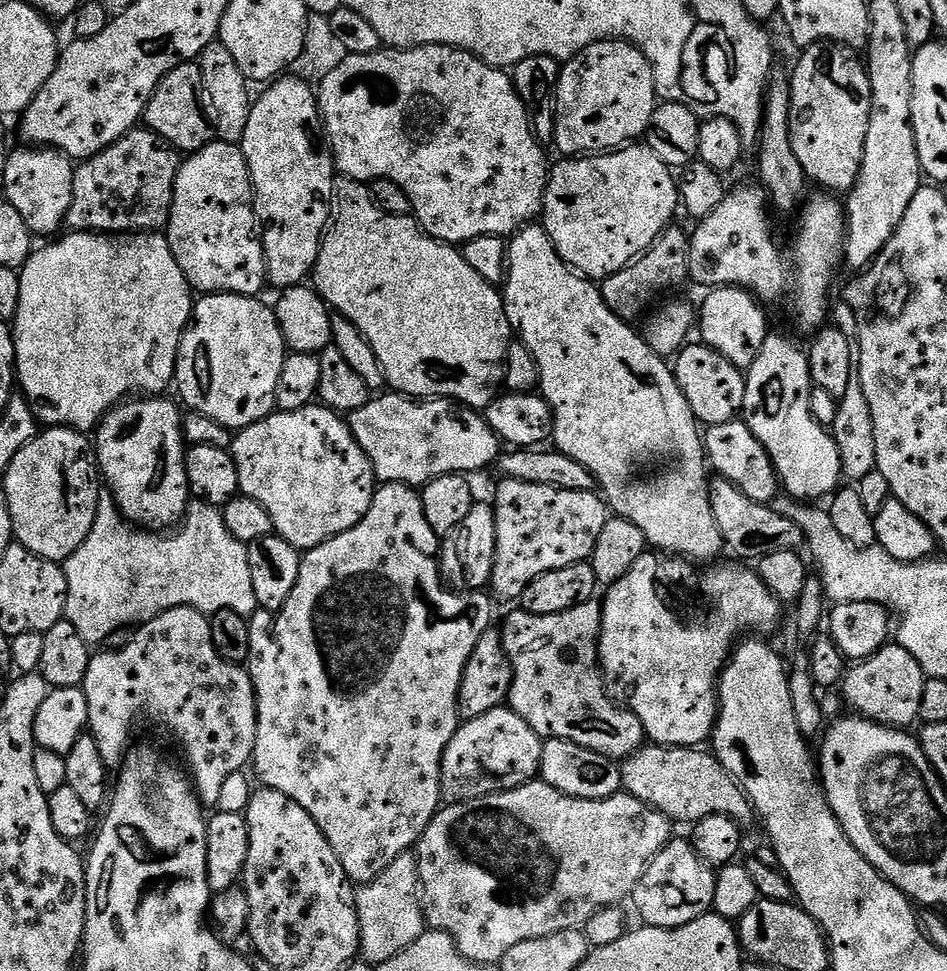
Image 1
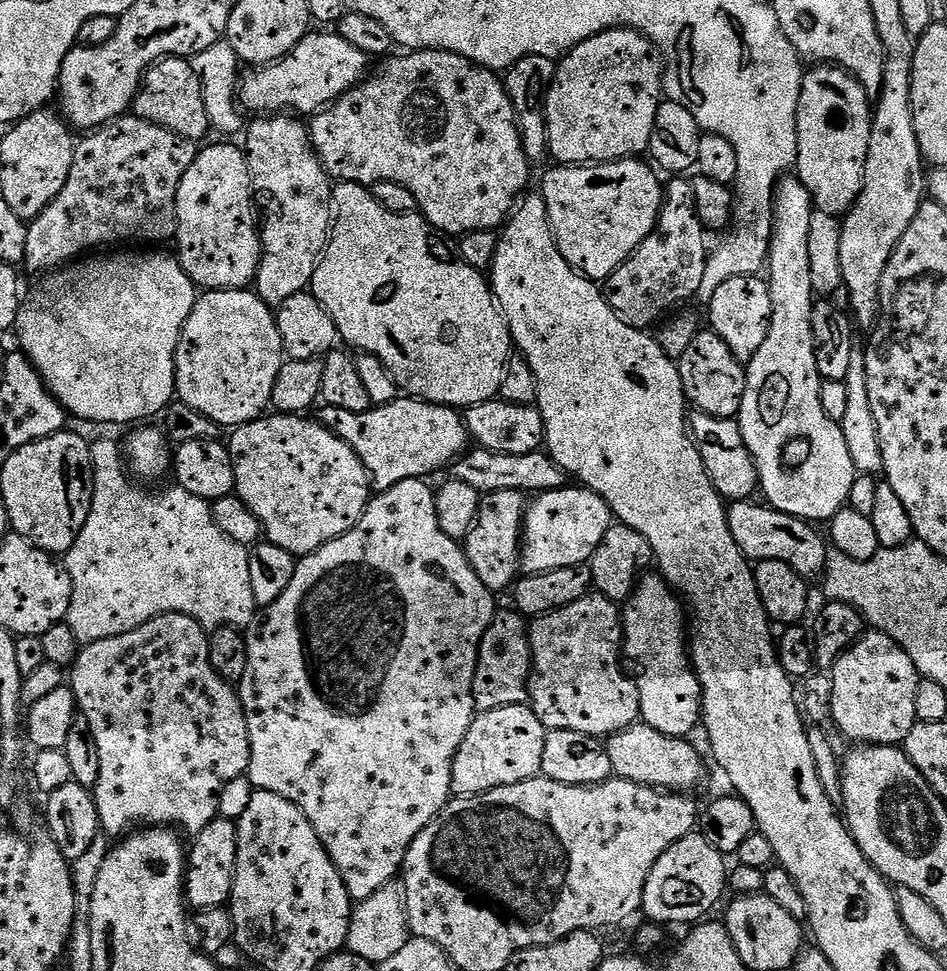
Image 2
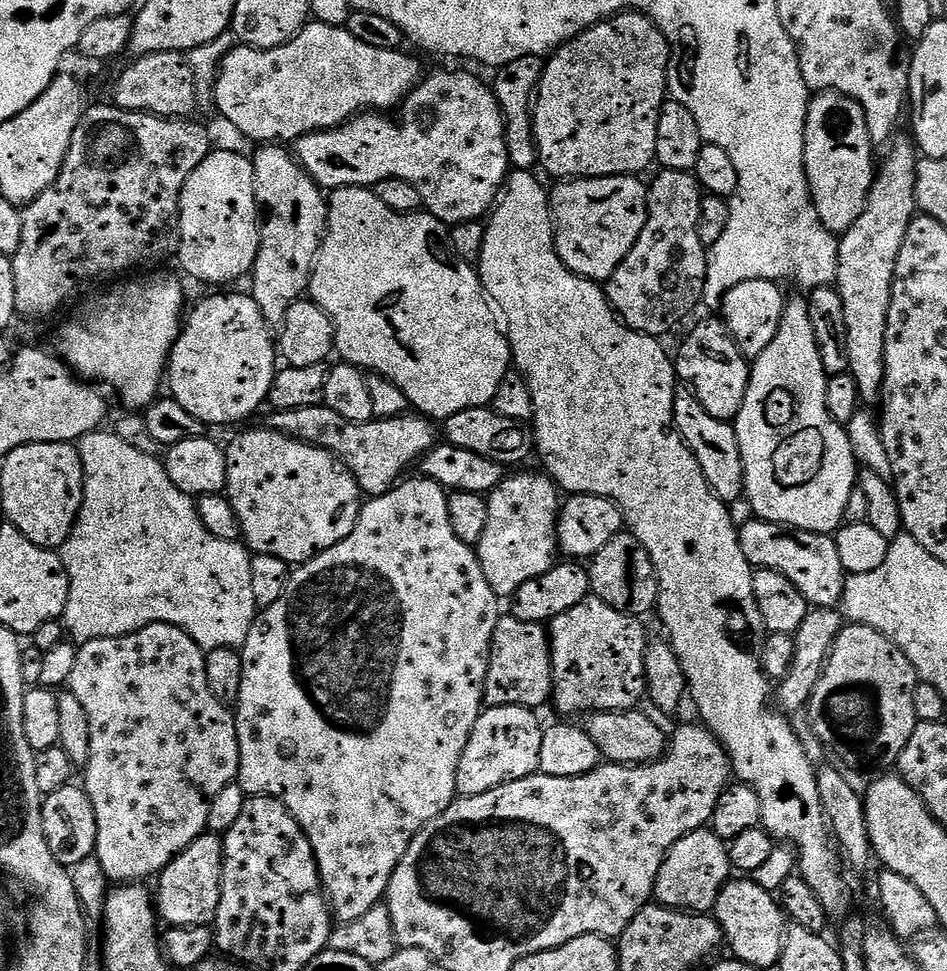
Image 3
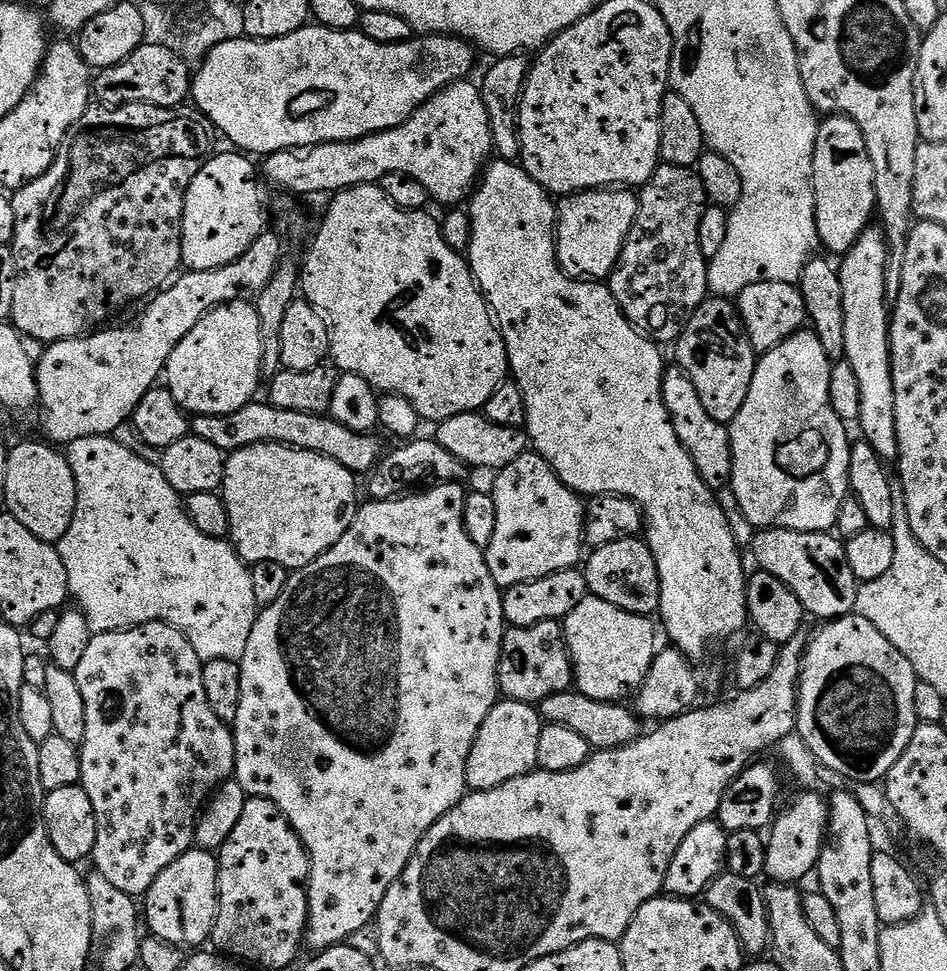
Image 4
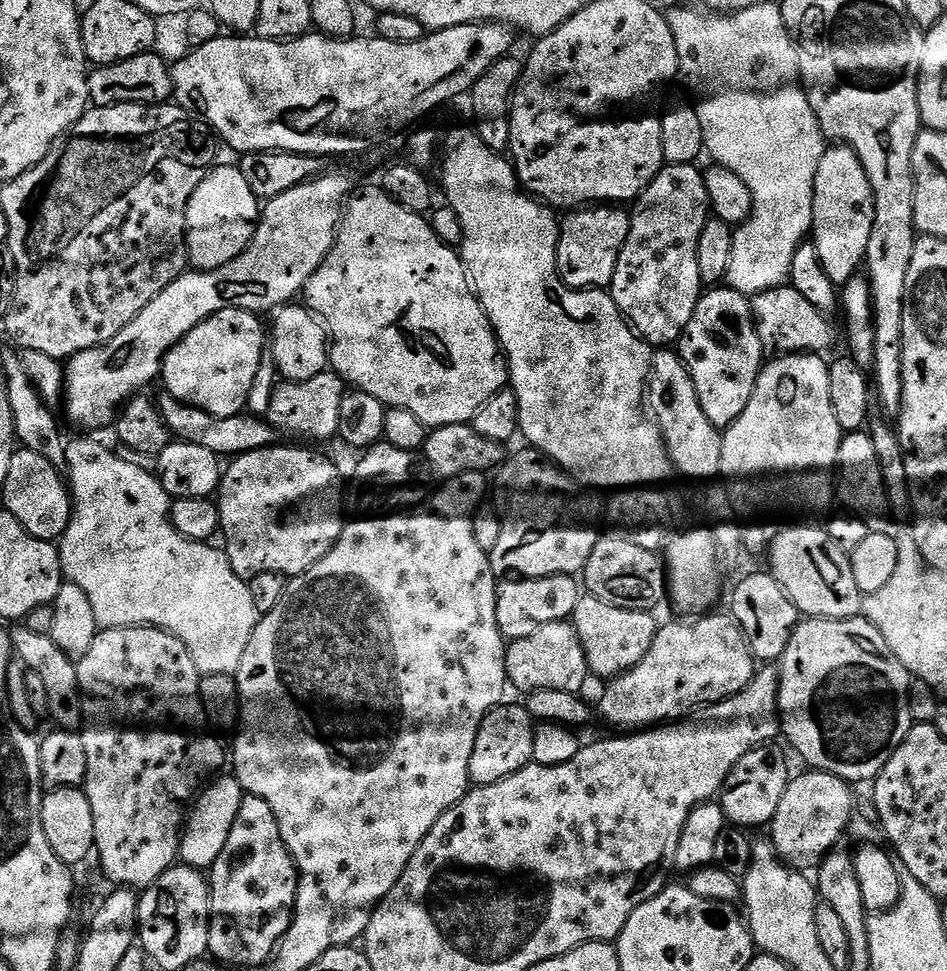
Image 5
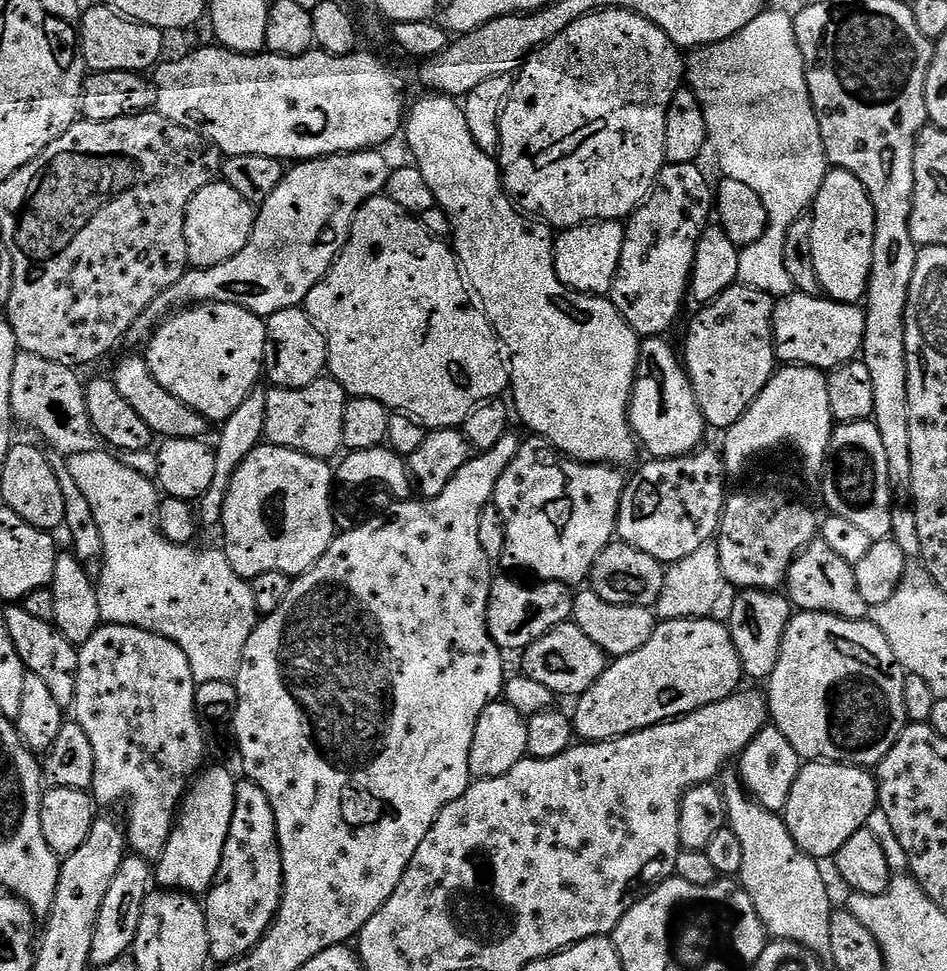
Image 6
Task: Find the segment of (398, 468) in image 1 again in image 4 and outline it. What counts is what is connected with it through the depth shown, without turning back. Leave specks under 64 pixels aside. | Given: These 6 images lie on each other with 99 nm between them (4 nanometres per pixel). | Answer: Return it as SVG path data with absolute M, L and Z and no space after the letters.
M271 402L260 403L247 404L242 406L242 410L234 410L234 414L225 416L192 416L191 435L202 438L202 442L210 442L210 446L218 446L218 450L226 454L255 444L285 444L291 448L310 450L326 458L334 458L334 462L346 466L354 474L371 473L382 459L379 435L349 430L331 414L286 410Z

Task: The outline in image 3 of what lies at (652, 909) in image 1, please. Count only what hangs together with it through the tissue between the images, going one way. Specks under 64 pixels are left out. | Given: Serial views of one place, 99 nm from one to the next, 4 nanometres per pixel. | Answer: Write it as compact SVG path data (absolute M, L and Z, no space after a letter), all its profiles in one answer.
M707 827L699 828L696 832L688 832L666 854L662 862L662 870L658 870L655 903L661 908L675 908L677 912L690 912L693 914L708 914L715 909L716 899L720 891L724 889L734 869L728 857L728 844L719 840Z

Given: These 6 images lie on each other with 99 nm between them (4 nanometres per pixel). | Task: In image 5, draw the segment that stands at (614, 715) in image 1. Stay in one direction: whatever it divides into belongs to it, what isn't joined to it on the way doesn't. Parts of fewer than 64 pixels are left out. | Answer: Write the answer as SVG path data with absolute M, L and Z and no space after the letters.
M581 595L570 622L576 628L578 638L584 647L589 673L593 677L615 678L638 666L638 662L646 658L646 650L650 650L656 637L658 631L656 618L651 612L622 610L593 596Z

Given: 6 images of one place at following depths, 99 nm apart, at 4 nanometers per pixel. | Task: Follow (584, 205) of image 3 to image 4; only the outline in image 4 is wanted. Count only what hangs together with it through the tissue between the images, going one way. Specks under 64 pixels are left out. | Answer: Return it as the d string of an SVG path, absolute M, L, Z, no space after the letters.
M624 186L594 188L563 197L556 221L556 261L560 269L568 276L607 281L634 226L639 205L637 193Z

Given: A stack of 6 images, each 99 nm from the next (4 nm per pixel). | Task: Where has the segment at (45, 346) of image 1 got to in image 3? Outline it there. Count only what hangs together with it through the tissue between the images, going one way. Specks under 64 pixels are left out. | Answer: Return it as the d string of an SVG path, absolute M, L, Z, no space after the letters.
M164 270L137 275L137 280L121 279L116 282L121 284L86 301L80 316L66 321L56 332L54 351L73 373L85 381L116 388L128 408L147 410L156 403L160 384L162 388L166 380L168 357L182 327L185 308L181 277L160 271Z

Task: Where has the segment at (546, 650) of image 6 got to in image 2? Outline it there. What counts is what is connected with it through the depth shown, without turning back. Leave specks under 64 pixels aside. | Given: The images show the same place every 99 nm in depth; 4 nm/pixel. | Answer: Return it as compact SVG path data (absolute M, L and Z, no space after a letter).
M501 607L496 611L478 646L478 662L474 670L472 691L477 713L498 710L502 706L529 703L528 684L532 680L532 651L528 641L528 624L519 612L508 608Z

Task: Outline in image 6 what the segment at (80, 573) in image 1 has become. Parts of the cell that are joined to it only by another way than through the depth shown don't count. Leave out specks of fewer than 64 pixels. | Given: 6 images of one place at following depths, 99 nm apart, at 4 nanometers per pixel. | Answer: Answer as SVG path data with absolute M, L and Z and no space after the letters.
M108 450L67 457L70 475L78 482L78 490L82 490L86 502L90 502L94 522L98 522L98 531L102 534L104 559L100 561L95 581L101 621L134 626L170 638L182 646L186 658L190 658L190 670L197 685L232 680L240 668L246 642L250 642L250 634L258 623L251 583L232 569L223 551L191 552L191 547L166 539L160 532L157 485L138 469L115 458L120 459Z

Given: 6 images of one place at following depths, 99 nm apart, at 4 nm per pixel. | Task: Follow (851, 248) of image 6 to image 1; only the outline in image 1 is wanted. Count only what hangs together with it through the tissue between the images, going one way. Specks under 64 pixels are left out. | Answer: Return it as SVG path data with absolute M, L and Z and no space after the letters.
M824 41L812 44L799 53L796 69L791 69L792 109L790 110L790 146L802 162L802 170L809 181L832 194L847 194L856 185L862 170L862 154L866 150L866 126L870 126L870 78L865 61L844 44Z

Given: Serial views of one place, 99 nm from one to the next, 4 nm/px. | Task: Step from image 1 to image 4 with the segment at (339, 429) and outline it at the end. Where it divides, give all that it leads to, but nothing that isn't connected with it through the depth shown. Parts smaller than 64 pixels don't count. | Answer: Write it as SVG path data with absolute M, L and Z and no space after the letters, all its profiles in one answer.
M255 444L231 453L224 462L222 495L230 518L230 543L251 566L258 562L278 562L290 570L310 566L330 546L346 534L354 522L357 477L346 466L310 450L298 450L285 444Z

